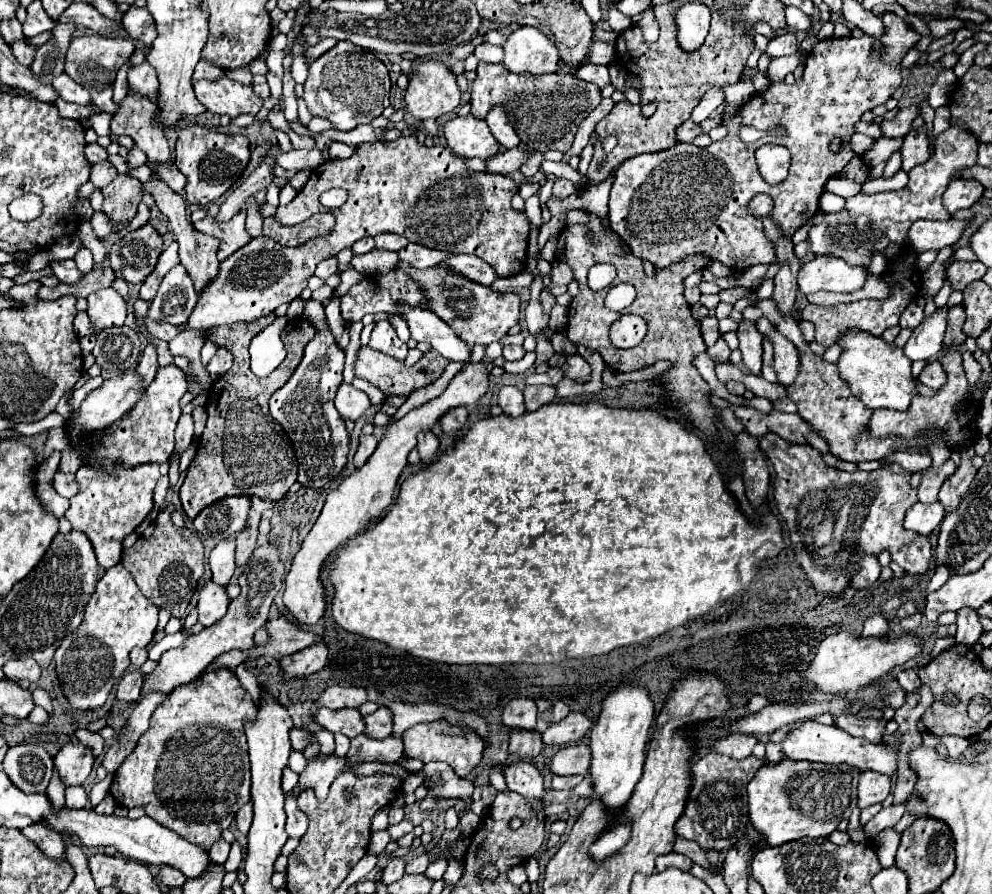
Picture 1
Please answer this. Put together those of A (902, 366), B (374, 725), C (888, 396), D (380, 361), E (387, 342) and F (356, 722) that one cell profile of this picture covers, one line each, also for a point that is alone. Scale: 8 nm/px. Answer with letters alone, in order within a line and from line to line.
A C
B
D
E
F

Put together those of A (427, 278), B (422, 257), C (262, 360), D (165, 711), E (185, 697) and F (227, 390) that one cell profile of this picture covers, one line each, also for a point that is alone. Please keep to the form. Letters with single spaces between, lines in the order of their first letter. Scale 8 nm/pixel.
A
B
C
D E
F

